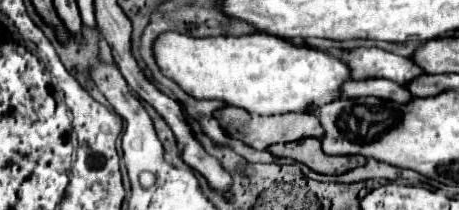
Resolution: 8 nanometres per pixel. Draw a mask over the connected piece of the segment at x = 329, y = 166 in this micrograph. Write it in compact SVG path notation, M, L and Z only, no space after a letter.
M302 138L296 142L268 146L268 152L276 158L290 158L300 164L306 164L318 174L344 174L352 168L364 166L364 156L328 156L320 148L320 140Z

